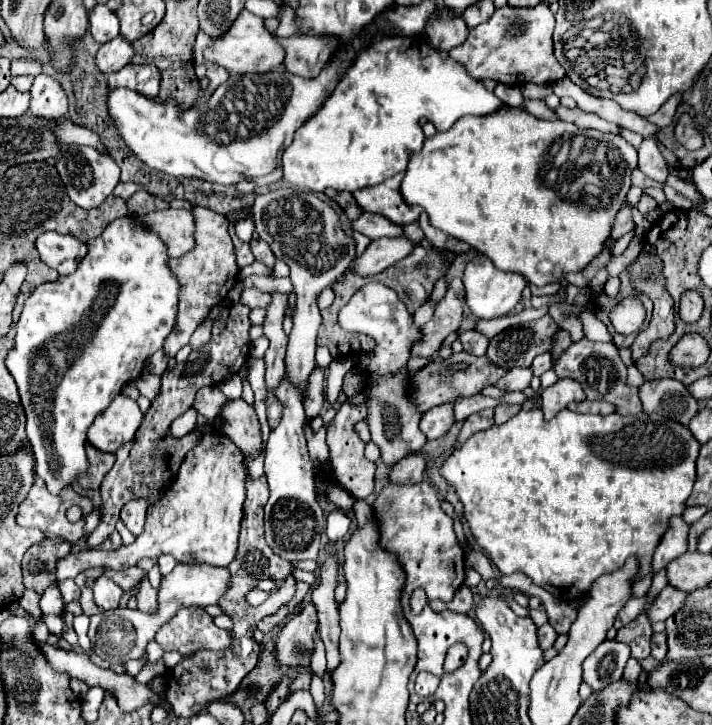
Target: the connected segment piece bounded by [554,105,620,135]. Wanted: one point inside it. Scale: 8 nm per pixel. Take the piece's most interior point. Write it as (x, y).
(584, 120)

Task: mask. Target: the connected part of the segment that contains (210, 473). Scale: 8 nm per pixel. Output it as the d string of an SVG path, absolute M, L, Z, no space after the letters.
M208 431L202 435L200 443L184 457L178 477L174 479L174 485L170 491L152 505L146 513L146 525L142 535L128 547L120 547L116 551L102 551L102 549L82 549L80 553L70 553L68 557L58 559L56 569L68 569L68 577L76 577L82 571L88 571L92 567L110 567L114 571L124 571L129 567L137 565L143 558L158 558L162 553L174 555L178 561L200 561L216 567L226 567L236 553L238 547L238 531L240 531L240 521L242 521L242 505L246 499L246 465L242 463L244 457L240 449L226 437L224 433Z

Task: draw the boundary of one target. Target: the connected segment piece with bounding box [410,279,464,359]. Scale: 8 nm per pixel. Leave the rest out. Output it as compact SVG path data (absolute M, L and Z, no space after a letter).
M454 279L448 287L446 297L436 305L432 319L422 325L422 339L412 345L410 353L414 357L434 357L442 339L454 333L462 321L462 307L464 307L464 285L462 279Z

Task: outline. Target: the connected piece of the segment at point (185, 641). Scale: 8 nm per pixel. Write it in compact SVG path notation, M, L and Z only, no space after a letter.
M203 607L183 608L156 633L156 643L164 651L178 651L188 655L196 649L230 649L234 641L232 631L214 625L212 617L204 613Z

